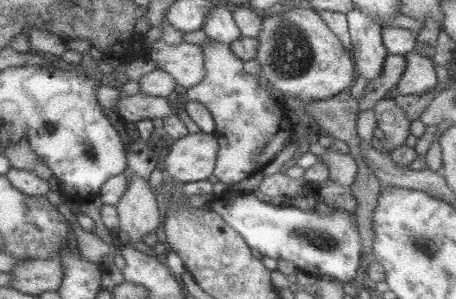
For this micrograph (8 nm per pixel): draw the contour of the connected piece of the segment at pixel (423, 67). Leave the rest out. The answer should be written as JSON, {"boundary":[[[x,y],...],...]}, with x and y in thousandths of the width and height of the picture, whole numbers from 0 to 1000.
{"boundary":[[[895,174],[890,221],[877,274],[871,281],[875,314],[925,314],[958,288],[958,237],[950,201],[910,174]]]}

